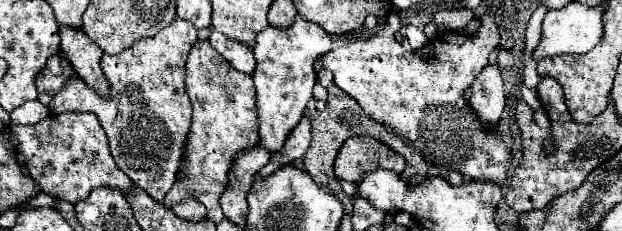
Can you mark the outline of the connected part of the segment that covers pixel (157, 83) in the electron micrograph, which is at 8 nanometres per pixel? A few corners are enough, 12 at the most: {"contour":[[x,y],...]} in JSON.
{"contour":[[175,19],[103,55],[103,99],[73,75],[49,109],[91,111],[111,155],[163,201],[191,125]]}

